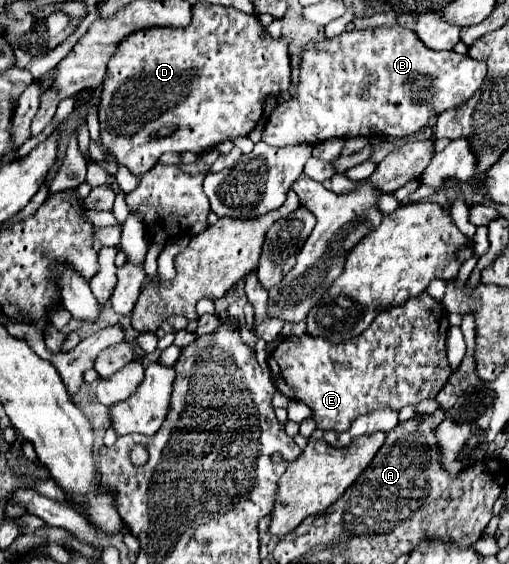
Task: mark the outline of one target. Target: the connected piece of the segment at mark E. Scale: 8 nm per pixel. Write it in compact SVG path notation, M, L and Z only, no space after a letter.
M423 292L419 294L419 298L411 298L399 308L383 310L383 314L377 314L363 334L341 344L329 344L325 338L313 338L307 334L289 336L281 340L279 346L271 352L269 368L273 372L273 382L281 394L291 400L299 400L311 408L311 416L315 418L317 428L325 432L347 432L351 424L363 414L371 414L381 408L391 408L399 412L409 404L431 398L433 392L437 394L451 374L445 350L447 332L449 322L443 304L435 302L427 292Z

